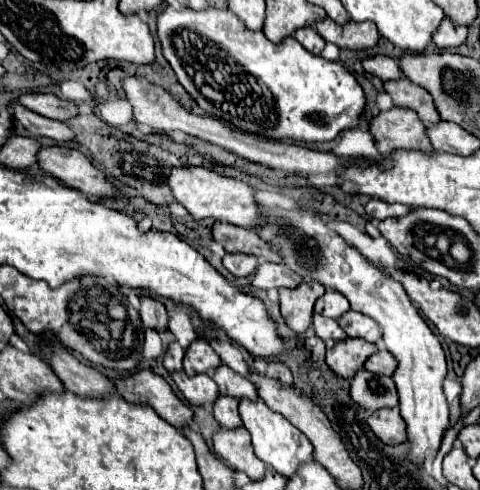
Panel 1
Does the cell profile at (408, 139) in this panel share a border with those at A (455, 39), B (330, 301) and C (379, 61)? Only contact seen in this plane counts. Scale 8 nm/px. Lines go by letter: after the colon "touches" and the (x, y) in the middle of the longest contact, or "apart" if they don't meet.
A: apart
B: apart
C: apart

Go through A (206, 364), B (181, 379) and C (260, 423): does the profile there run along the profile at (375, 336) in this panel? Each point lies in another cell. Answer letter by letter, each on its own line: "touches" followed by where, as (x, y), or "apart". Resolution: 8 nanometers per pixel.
A: apart
B: apart
C: apart

